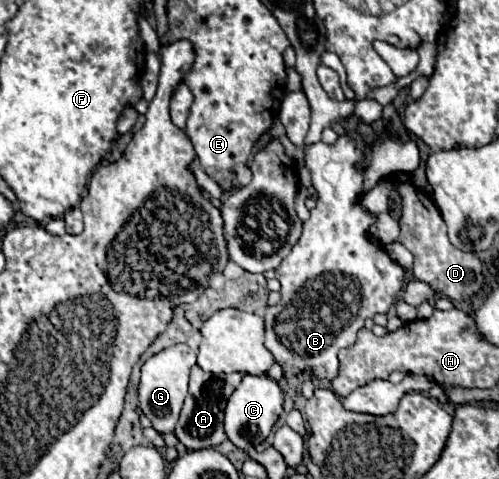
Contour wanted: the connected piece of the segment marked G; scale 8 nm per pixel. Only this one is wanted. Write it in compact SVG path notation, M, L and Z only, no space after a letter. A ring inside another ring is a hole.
M176 343L160 353L152 355L142 365L140 377L140 409L152 421L152 427L158 433L170 433L178 421L184 397L188 395L188 373L196 365L196 351L188 343Z

